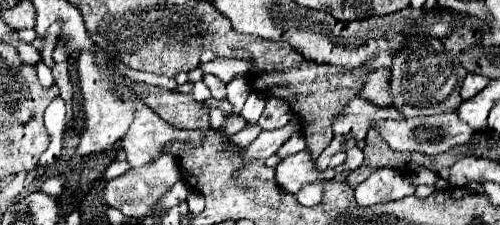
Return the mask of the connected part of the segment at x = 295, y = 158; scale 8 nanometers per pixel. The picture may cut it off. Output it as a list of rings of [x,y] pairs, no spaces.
[[[301,151],[295,153],[291,157],[285,157],[277,167],[277,183],[289,191],[289,193],[297,193],[303,185],[307,183],[317,183],[323,179],[333,179],[335,176],[334,169],[325,169],[325,171],[317,171],[315,161],[311,159],[309,151]]]

